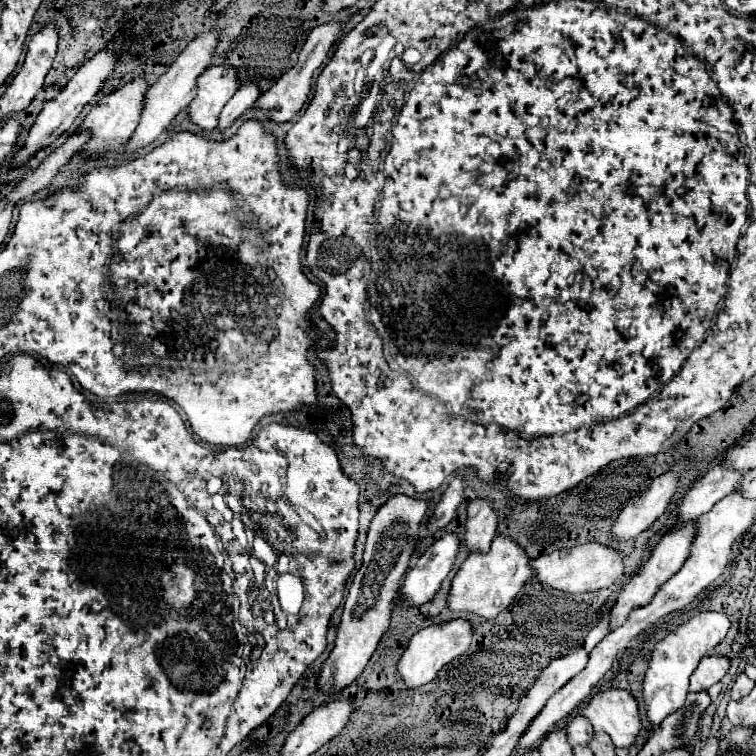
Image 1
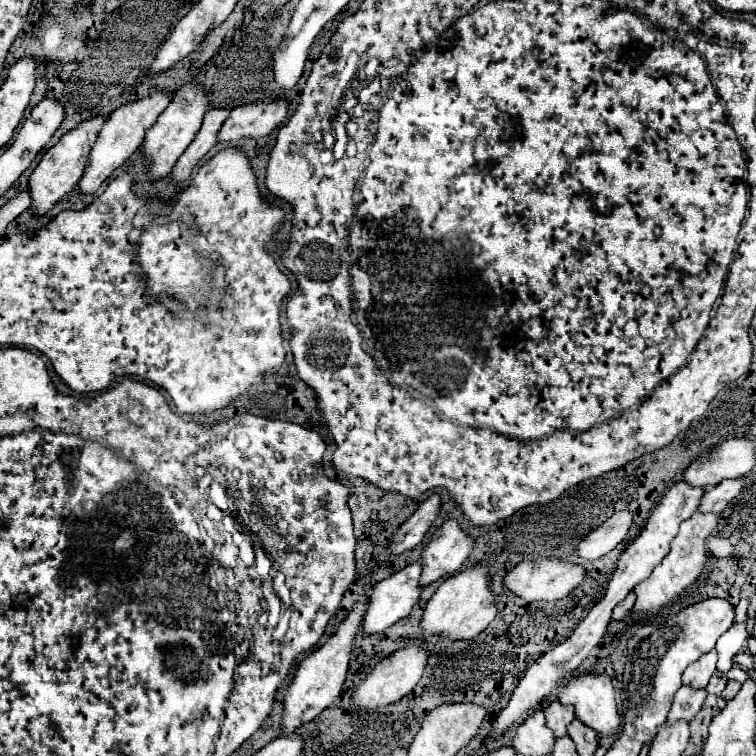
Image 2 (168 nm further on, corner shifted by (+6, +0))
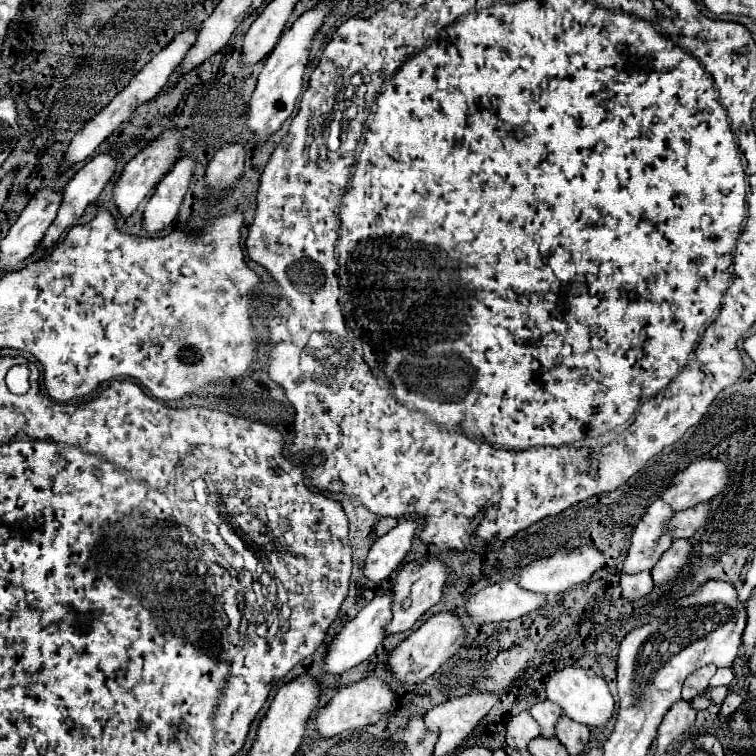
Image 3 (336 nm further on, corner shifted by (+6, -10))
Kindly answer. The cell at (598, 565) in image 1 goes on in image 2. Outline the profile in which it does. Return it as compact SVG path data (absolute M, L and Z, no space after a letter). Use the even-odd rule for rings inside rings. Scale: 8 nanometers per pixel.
M544 558L544 560L536 560L536 562L522 562L516 568L512 568L506 576L504 576L504 586L516 594L518 598L524 598L528 602L548 602L548 600L560 600L566 594L570 594L586 576L586 570L578 564L570 564L564 560L556 560L556 558Z

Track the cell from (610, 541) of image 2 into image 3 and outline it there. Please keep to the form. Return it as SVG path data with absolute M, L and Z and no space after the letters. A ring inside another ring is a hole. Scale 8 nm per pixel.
M578 546L574 550L560 550L556 552L554 556L548 556L548 558L540 558L536 562L532 562L530 566L526 566L522 572L520 572L520 578L518 578L518 584L524 586L526 590L532 590L532 592L542 592L542 594L560 594L576 584L582 584L586 582L598 568L602 568L606 562L604 558L604 552L598 550L596 546Z

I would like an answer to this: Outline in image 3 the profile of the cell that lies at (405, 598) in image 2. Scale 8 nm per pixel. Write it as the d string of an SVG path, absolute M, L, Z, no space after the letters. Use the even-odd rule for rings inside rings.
M382 592L382 594L374 596L372 602L366 604L358 612L358 616L338 632L338 636L332 640L332 644L328 648L328 656L326 656L326 664L324 664L326 672L342 674L342 672L350 670L352 666L364 662L368 656L372 656L376 652L376 648L386 638L386 626L392 620L392 598L394 598L392 592Z

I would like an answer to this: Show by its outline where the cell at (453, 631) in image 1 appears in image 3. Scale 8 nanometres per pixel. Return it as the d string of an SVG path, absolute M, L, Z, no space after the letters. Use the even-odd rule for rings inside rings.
M364 678L336 692L336 696L328 702L328 706L318 712L316 728L322 736L334 736L344 730L354 730L354 728L364 728L368 724L376 724L384 714L388 714L394 708L394 702L396 702L396 694L384 680Z

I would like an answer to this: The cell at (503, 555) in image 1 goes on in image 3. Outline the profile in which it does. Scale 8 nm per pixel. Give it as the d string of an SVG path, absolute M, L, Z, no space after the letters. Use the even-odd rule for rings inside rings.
M444 610L430 616L416 632L412 632L398 648L388 654L386 666L392 670L402 682L418 682L434 674L450 656L454 656L466 640L466 628L456 612Z

